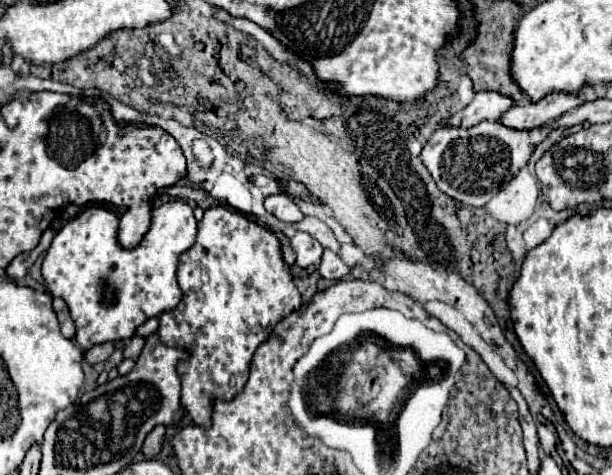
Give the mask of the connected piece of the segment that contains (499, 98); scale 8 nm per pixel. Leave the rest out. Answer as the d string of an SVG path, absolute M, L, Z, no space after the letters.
M481 90L477 92L475 100L455 116L441 122L441 126L461 126L471 128L481 120L499 120L501 114L505 114L511 106L515 106L513 98L505 94L497 94L493 90Z

